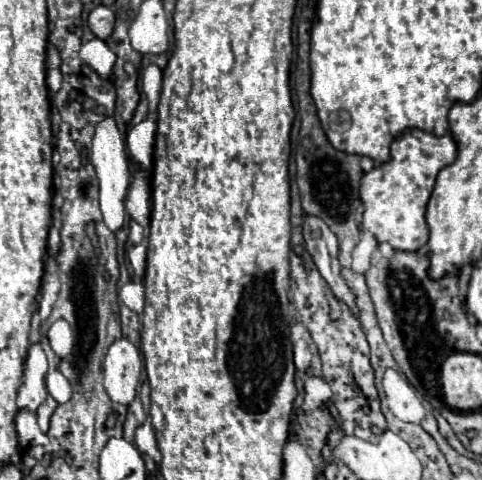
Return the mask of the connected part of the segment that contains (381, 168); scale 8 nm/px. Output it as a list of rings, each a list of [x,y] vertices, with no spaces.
[[[405,129],[391,145],[391,159],[375,165],[361,177],[363,229],[373,233],[377,243],[389,243],[397,251],[417,251],[427,245],[429,229],[425,223],[427,201],[437,173],[455,161],[457,145],[451,135],[431,135],[421,129]]]

